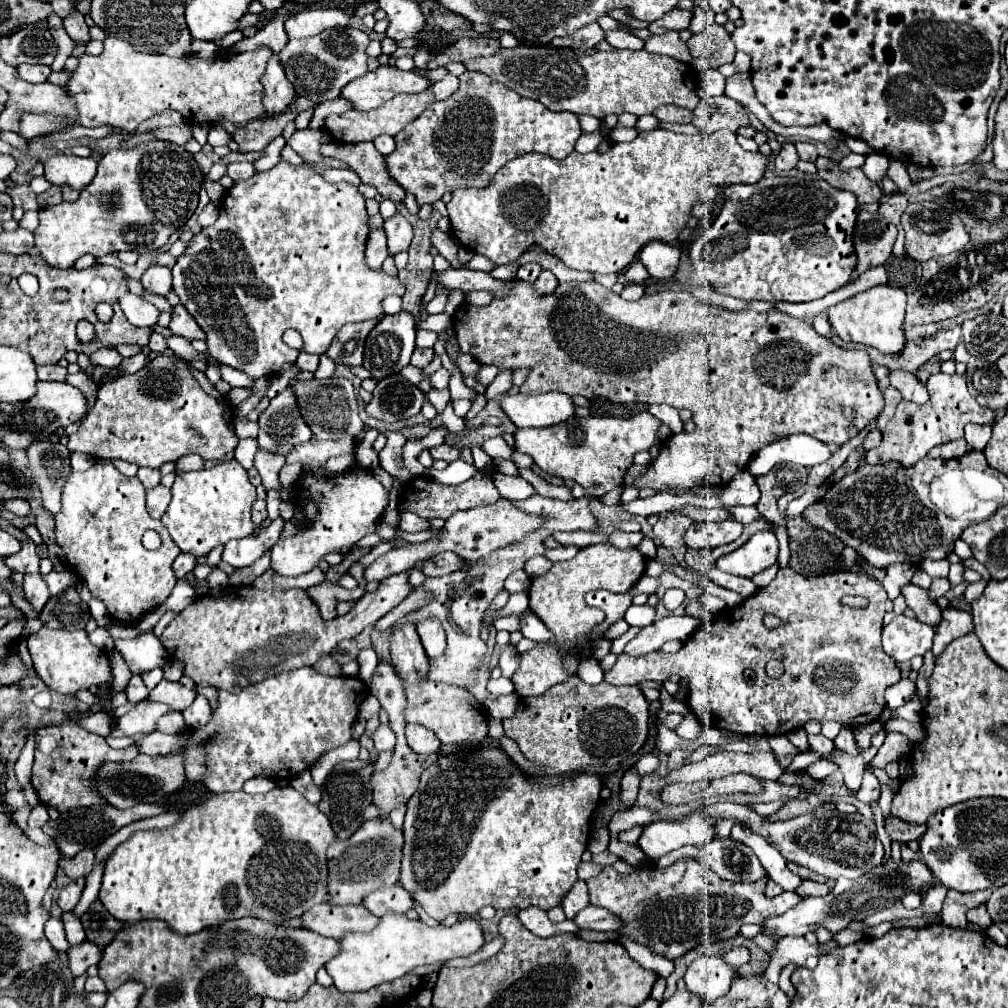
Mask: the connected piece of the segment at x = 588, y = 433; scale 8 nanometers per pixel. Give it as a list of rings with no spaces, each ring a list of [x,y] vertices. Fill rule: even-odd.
[[[648,412],[634,418],[600,418],[572,416],[562,424],[550,428],[522,428],[514,434],[514,450],[532,456],[534,464],[546,474],[570,478],[586,490],[586,496],[600,498],[606,492],[624,484],[624,474],[632,466],[632,458],[640,450],[650,450],[660,444],[658,428],[662,422]]]

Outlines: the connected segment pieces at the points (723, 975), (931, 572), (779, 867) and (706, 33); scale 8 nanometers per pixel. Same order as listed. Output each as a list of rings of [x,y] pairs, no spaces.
[[[720,956],[696,958],[684,974],[688,992],[698,994],[704,1002],[714,1002],[730,990],[734,970]]]
[[[924,560],[924,562],[920,564],[920,568],[922,568],[930,578],[946,578],[946,576],[948,576],[948,566],[950,566],[948,560],[938,560],[938,562],[934,562],[934,560]]]
[[[738,824],[738,826],[732,828],[732,838],[740,840],[742,844],[746,844],[748,848],[754,850],[754,854],[758,856],[758,860],[766,868],[768,876],[776,884],[780,884],[784,890],[796,890],[798,888],[798,884],[802,880],[786,868],[784,856],[766,838],[762,838],[760,834],[752,832],[748,826],[742,826],[742,824]]]
[[[708,24],[700,34],[694,34],[686,44],[694,58],[706,58],[712,66],[732,62],[736,54],[730,34],[720,24]]]

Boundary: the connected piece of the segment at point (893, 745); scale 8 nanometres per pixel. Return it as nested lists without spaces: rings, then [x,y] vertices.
[[[890,732],[886,736],[886,742],[880,746],[878,754],[874,756],[874,760],[870,764],[878,766],[878,768],[884,768],[892,760],[908,758],[908,750],[912,750],[912,742],[900,732]]]

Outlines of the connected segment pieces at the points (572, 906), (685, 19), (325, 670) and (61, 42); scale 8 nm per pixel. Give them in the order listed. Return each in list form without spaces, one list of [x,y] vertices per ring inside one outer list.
[[[578,880],[572,890],[564,896],[562,900],[562,908],[566,912],[566,918],[574,918],[582,908],[586,908],[590,904],[590,896],[588,896],[588,888],[586,888],[586,882]]]
[[[674,8],[674,10],[666,12],[662,18],[658,18],[658,20],[654,20],[654,22],[650,22],[648,30],[650,30],[652,34],[664,34],[664,32],[662,32],[662,28],[680,32],[680,30],[686,30],[686,28],[688,28],[690,20],[692,20],[692,12],[690,12],[690,10]]]
[[[328,654],[328,656],[322,656],[318,658],[318,662],[312,666],[318,674],[324,674],[324,676],[342,676],[342,666]]]
[[[64,28],[60,30],[52,30],[55,43],[58,48],[57,56],[51,65],[52,71],[59,71],[64,68],[66,60],[71,56],[76,43],[68,36]]]

